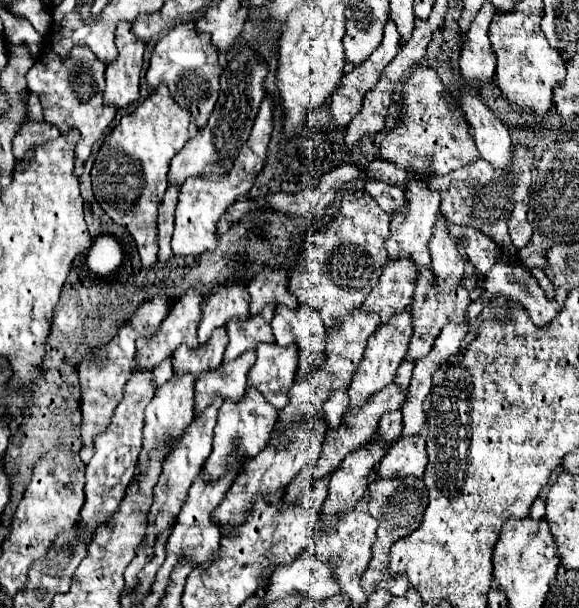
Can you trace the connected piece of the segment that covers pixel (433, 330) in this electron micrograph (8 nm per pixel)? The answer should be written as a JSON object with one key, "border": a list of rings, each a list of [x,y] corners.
{"border":[[[421,268],[419,276],[417,276],[417,288],[415,288],[415,296],[413,296],[413,336],[411,336],[411,344],[409,344],[409,352],[407,358],[411,360],[419,360],[421,356],[427,356],[435,338],[439,336],[441,328],[449,322],[457,322],[457,324],[467,324],[467,306],[471,304],[469,292],[459,284],[455,292],[437,292],[435,288],[435,274],[431,268]]]}

